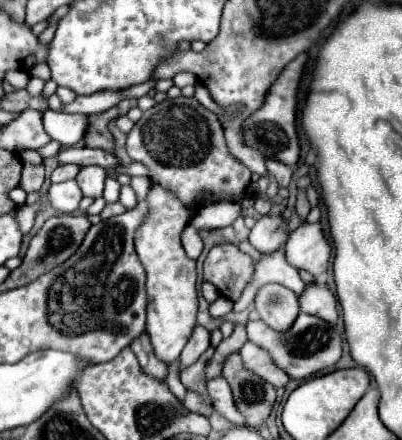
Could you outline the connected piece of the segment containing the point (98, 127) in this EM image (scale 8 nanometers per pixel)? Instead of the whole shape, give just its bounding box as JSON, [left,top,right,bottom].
[85,100,137,154]

